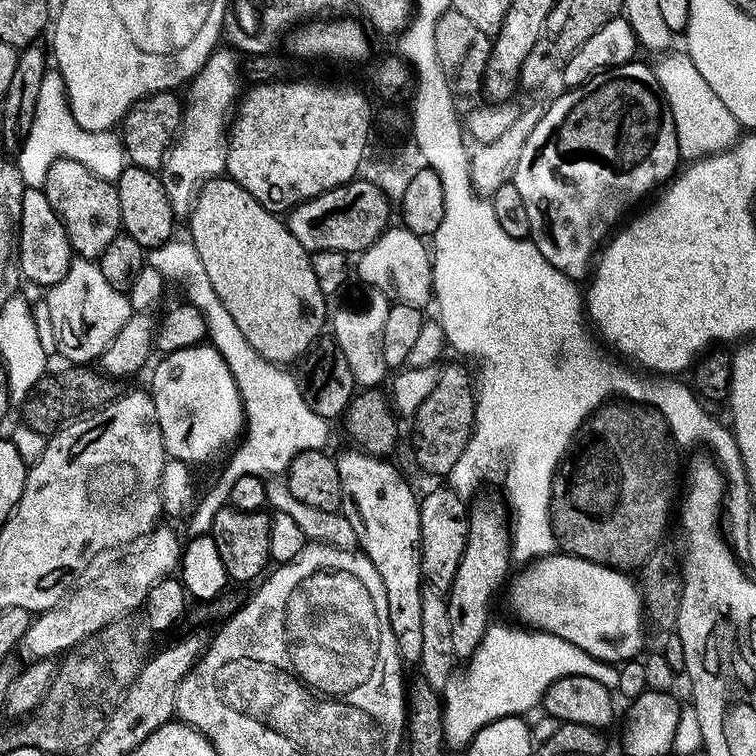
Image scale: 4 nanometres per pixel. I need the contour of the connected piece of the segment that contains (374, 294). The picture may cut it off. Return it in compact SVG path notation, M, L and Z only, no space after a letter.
M365 287L363 291L357 304L344 304L337 312L335 309L331 313L330 336L342 350L342 354L346 354L350 374L354 374L357 385L361 389L375 389L383 385L384 375L388 376L390 372L386 358L382 358L382 330L386 330L390 301L377 288Z

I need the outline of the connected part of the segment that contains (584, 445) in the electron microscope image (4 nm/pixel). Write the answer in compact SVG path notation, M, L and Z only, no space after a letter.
M616 402L605 403L585 420L579 432L576 433L571 448L568 449L564 459L561 460L556 475L552 477L552 531L556 534L557 545L567 555L577 556L607 568L617 568L620 572L631 573L633 570L639 570L647 559L654 554L655 548L666 540L664 531L668 528L668 515L672 512L672 499L676 496L676 475L680 472L680 460L676 457L676 452L678 453L676 440L672 437L672 431L666 422L666 418L662 418L660 412L647 406L631 408L628 404L612 403Z

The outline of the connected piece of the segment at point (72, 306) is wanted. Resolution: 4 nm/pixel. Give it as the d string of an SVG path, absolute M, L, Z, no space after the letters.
M79 258L73 259L68 276L62 278L62 282L47 289L46 301L50 308L59 355L73 360L71 363L76 366L91 365L88 364L91 360L92 363L99 361L110 342L114 342L118 330L126 326L133 313L127 295L114 290L114 286L102 278L99 263Z

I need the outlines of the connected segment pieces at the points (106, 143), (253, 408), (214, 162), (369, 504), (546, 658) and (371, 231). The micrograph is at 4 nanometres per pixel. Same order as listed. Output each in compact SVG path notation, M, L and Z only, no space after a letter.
M48 68L40 84L38 102L29 136L18 149L16 165L27 187L43 189L46 174L55 160L82 162L90 171L98 173L103 180L120 179L126 167L126 155L121 137L112 130L92 132L80 126L68 108L64 79L55 68Z
M173 238L162 246L151 249L146 256L149 268L156 268L164 275L165 281L184 280L184 292L187 303L193 304L204 316L208 323L208 336L212 347L217 348L226 358L226 364L236 379L240 390L240 397L244 402L244 423L246 431L239 441L236 453L228 460L224 472L220 473L214 485L195 503L188 522L189 537L209 535L212 530L214 515L220 509L227 507L231 487L242 474L254 474L265 478L275 477L277 474L287 473L290 462L298 454L306 450L321 450L328 440L329 421L323 420L314 410L310 410L305 393L296 385L287 367L271 364L263 360L246 342L242 330L230 318L230 310L222 306L222 298L214 291L214 282L206 275L206 266L202 266L202 258L198 250L192 245L191 239Z
M217 47L200 73L192 77L187 85L188 98L186 96L183 101L184 116L179 135L158 169L166 198L170 198L170 206L177 218L191 217L192 208L196 205L196 194L201 186L208 180L223 177L228 167L228 150L222 141L229 131L234 109L242 96L242 60L240 62L241 57L235 51L232 53L224 47Z
M348 446L341 456L335 457L335 462L344 495L342 514L350 526L354 526L359 551L374 562L374 570L378 570L378 578L382 578L382 586L386 586L386 614L390 614L390 630L394 630L394 642L398 646L400 659L405 665L419 665L422 658L421 613L425 582L420 565L420 501L417 493L412 493L411 486L400 481L391 459L370 456L358 447Z
M489 623L486 634L482 642L476 647L476 652L467 661L468 673L464 680L457 679L455 682L448 683L442 691L445 745L449 749L467 749L472 739L490 722L498 718L507 716L518 716L528 714L532 707L539 705L544 699L544 692L558 678L567 676L581 676L582 678L594 678L594 682L602 682L602 686L615 690L618 686L618 667L615 664L608 664L605 660L594 658L578 646L566 642L549 632L538 632L529 630L524 626L507 628L504 624Z
M357 178L297 204L287 213L286 223L290 234L298 238L309 254L322 250L359 254L366 251L390 226L391 220L388 219L394 216L394 208L388 203L390 197L379 183L371 184L368 180Z

